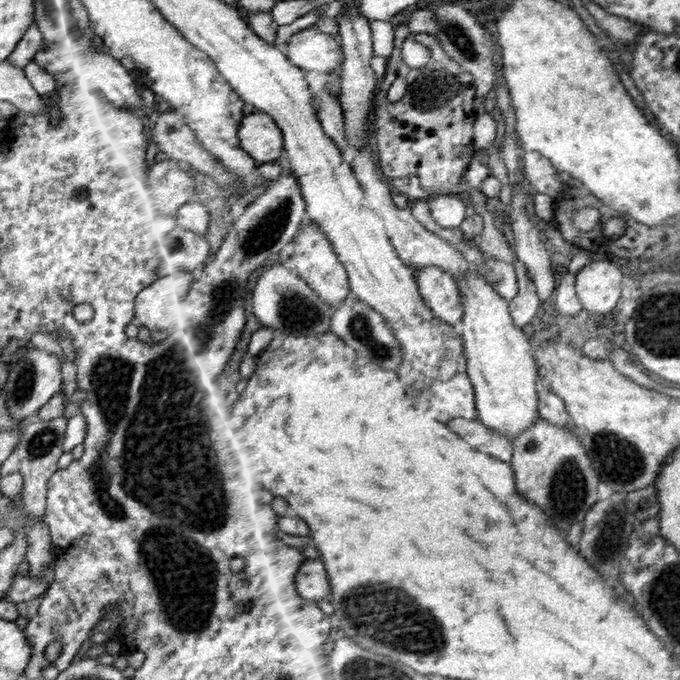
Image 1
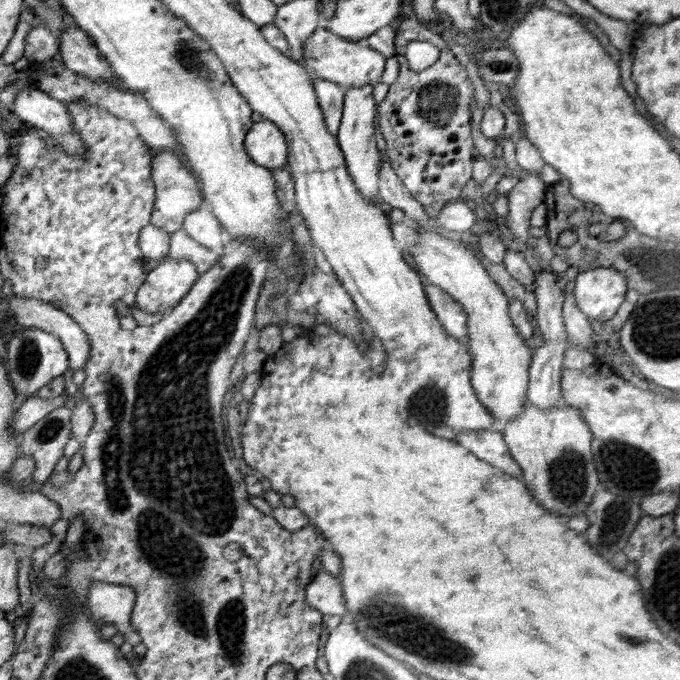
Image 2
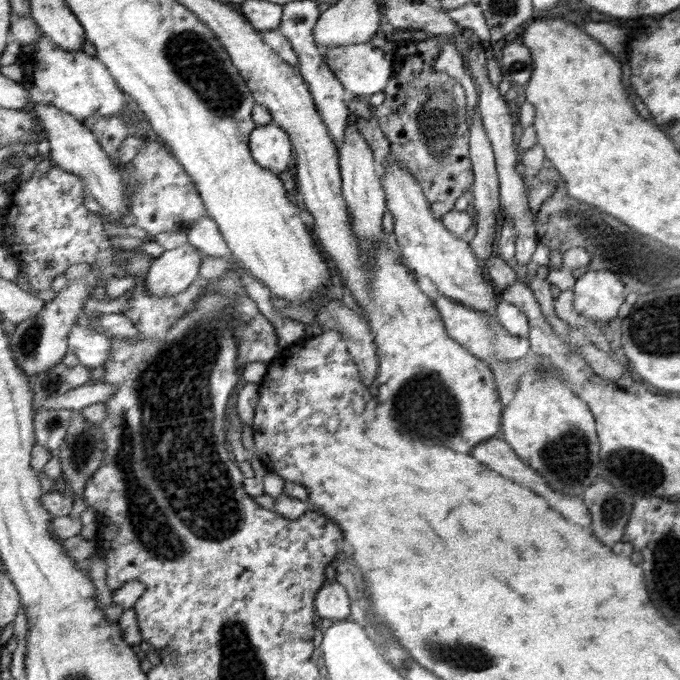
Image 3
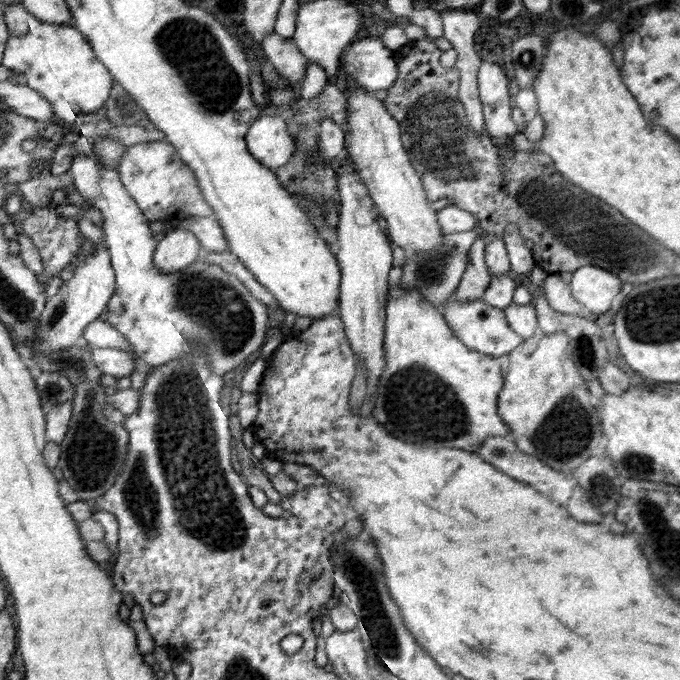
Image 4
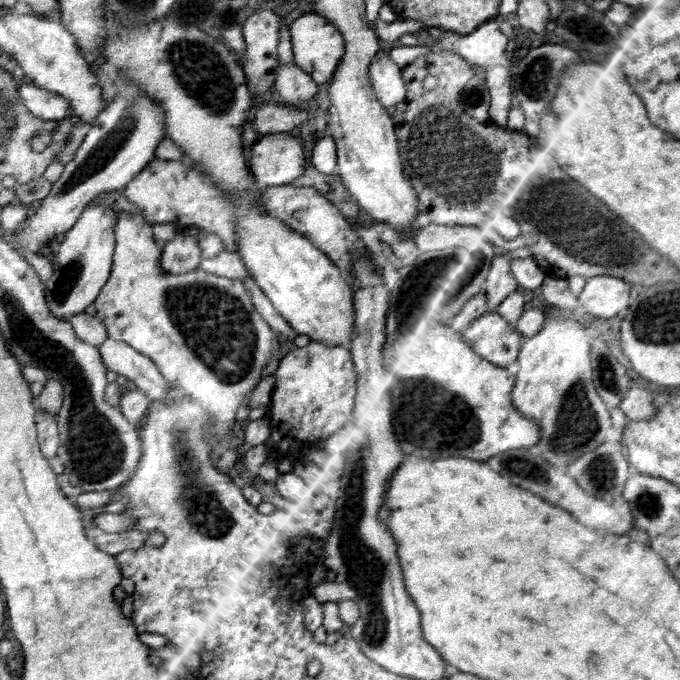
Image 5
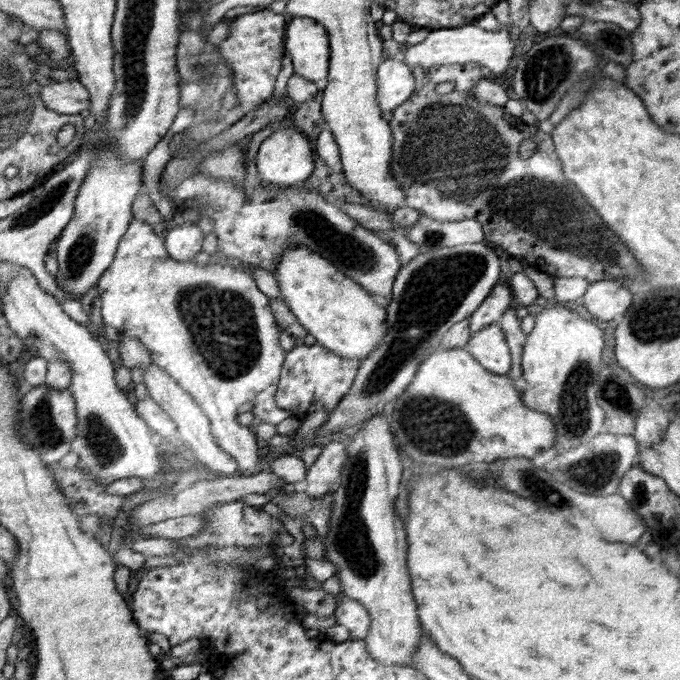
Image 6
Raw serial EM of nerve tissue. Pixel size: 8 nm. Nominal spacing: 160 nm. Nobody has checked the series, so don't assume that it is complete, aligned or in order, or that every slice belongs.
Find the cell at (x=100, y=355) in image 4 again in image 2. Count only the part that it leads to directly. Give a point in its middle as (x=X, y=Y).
(x=34, y=314)

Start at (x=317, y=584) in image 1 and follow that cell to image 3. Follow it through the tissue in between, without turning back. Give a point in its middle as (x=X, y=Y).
(x=334, y=602)

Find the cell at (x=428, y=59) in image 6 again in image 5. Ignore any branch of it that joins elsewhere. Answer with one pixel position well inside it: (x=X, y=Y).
(x=486, y=47)

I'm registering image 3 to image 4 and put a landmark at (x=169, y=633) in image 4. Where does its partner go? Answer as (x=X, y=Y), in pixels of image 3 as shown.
(x=164, y=624)

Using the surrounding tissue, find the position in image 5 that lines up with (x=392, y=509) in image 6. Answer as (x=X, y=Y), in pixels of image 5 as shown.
(x=395, y=505)

